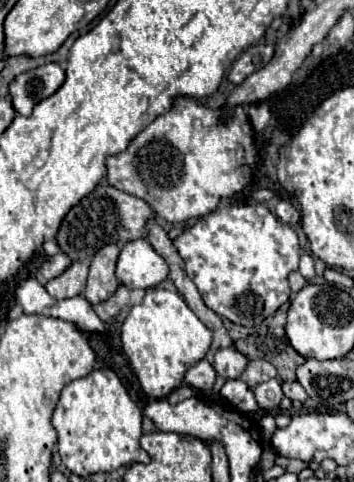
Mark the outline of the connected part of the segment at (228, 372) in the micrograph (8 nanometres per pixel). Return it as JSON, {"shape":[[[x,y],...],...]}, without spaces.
{"shape":[[[223,348],[213,354],[213,366],[223,378],[239,378],[247,366],[247,358],[235,348]]]}

